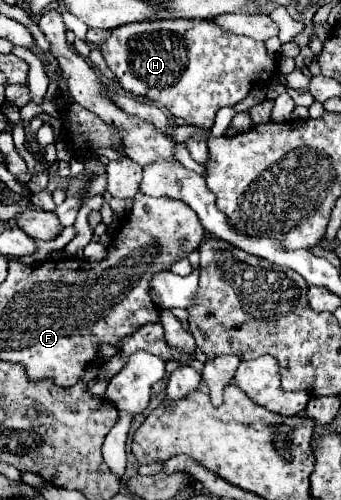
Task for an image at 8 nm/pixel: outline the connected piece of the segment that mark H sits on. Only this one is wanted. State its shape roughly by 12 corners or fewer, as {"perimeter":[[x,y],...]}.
{"perimeter":[[213,20],[125,24],[101,42],[127,92],[211,128],[279,76]]}

